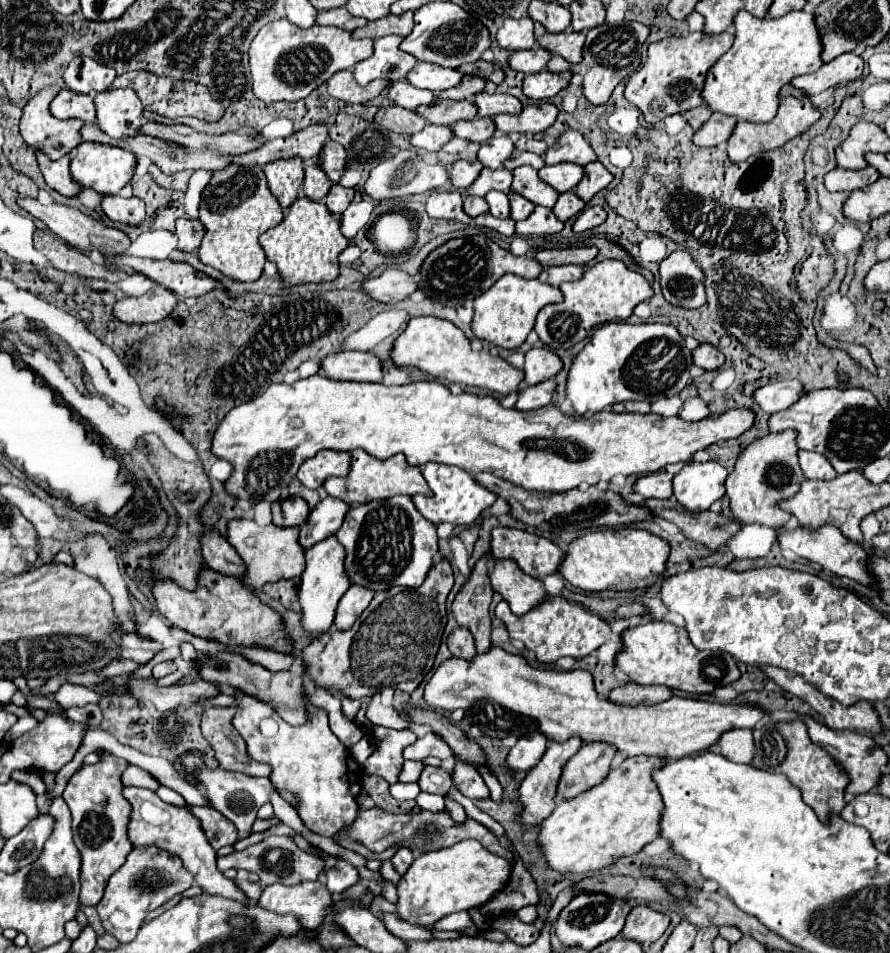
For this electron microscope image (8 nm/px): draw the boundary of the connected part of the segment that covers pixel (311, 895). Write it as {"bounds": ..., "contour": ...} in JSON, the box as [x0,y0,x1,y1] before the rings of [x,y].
{"bounds":[259,881,335,929],"contour":[[[319,881],[293,887],[273,883],[261,893],[259,905],[277,913],[295,913],[307,929],[317,929],[335,907],[331,893]]]}

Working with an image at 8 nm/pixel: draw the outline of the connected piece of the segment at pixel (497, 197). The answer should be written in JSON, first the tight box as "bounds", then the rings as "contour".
{"bounds":[485,191,509,219],"contour":[[[489,191],[485,195],[485,201],[489,203],[489,213],[491,215],[501,217],[501,219],[509,217],[509,199],[507,199],[505,193],[501,193],[501,191]]]}

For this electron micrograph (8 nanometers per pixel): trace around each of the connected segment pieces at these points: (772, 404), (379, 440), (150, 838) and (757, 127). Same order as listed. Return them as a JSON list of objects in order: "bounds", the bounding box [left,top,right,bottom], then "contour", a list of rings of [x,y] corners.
[{"bounds":[755,379,803,413],"contour":[[[783,379],[769,383],[755,391],[755,401],[765,413],[777,413],[789,409],[803,393],[803,385],[797,379]]]},{"bounds":[213,375,755,503],"contour":[[[313,375],[313,377],[307,377],[307,379],[301,379],[293,385],[287,385],[287,383],[275,383],[271,385],[261,397],[255,397],[253,401],[247,401],[245,405],[239,405],[237,409],[231,409],[225,419],[221,421],[219,429],[215,431],[215,437],[213,437],[213,455],[217,455],[219,459],[225,459],[229,463],[233,463],[235,471],[231,475],[231,479],[225,483],[227,485],[227,491],[233,493],[235,497],[239,499],[247,499],[249,503],[257,503],[261,499],[269,499],[269,501],[277,501],[279,495],[281,495],[281,487],[283,485],[289,485],[301,465],[301,461],[313,457],[317,451],[321,449],[335,449],[335,451],[353,451],[353,449],[365,449],[369,455],[373,457],[379,457],[379,459],[389,459],[391,455],[397,455],[397,453],[403,453],[407,463],[409,465],[423,465],[427,461],[435,461],[435,463],[445,463],[445,465],[453,465],[453,467],[459,467],[463,471],[489,471],[505,481],[511,481],[513,485],[519,485],[523,489],[531,489],[531,491],[551,491],[551,493],[561,493],[561,491],[569,491],[569,489],[577,489],[579,485],[587,483],[587,485],[597,485],[599,481],[609,481],[611,477],[615,475],[647,475],[647,473],[653,473],[653,471],[641,471],[641,469],[663,469],[665,465],[669,463],[687,463],[691,461],[693,453],[699,451],[699,449],[705,449],[721,439],[733,439],[733,437],[739,437],[741,433],[745,433],[755,421],[755,413],[745,409],[745,407],[737,407],[737,409],[727,409],[723,411],[721,415],[717,417],[705,417],[701,421],[695,421],[695,423],[689,423],[689,421],[683,421],[681,417],[661,417],[661,415],[655,415],[655,413],[647,413],[647,415],[637,415],[637,413],[613,413],[613,411],[601,411],[601,413],[595,413],[593,417],[581,417],[581,415],[565,415],[559,411],[559,407],[555,405],[549,405],[549,407],[543,407],[539,411],[517,411],[517,409],[505,409],[499,405],[499,401],[491,395],[485,395],[485,397],[479,397],[475,393],[461,393],[461,395],[453,395],[449,391],[447,385],[443,383],[437,383],[437,381],[419,381],[419,383],[409,383],[409,385],[403,385],[403,387],[393,387],[393,385],[381,385],[381,383],[357,383],[357,381],[335,381],[335,379],[329,379],[325,375]]]},{"bounds":[123,787,247,903],"contour":[[[125,787],[123,797],[131,803],[129,841],[133,843],[133,847],[157,845],[159,849],[175,853],[177,857],[183,859],[185,869],[189,869],[195,875],[195,883],[203,891],[207,891],[211,895],[221,895],[221,897],[227,897],[227,899],[237,899],[237,901],[243,901],[243,903],[247,901],[247,897],[237,889],[235,881],[225,879],[223,873],[217,869],[217,855],[215,855],[213,847],[207,843],[199,821],[189,813],[187,805],[185,807],[175,807],[175,805],[163,803],[153,791],[141,789],[141,787]]]},{"bounds":[725,85,819,165],"contour":[[[785,85],[779,91],[779,111],[773,117],[773,121],[767,123],[749,123],[749,121],[739,121],[735,127],[735,133],[731,135],[731,139],[727,141],[727,161],[725,165],[731,163],[741,163],[745,159],[749,159],[751,155],[757,155],[761,151],[771,151],[777,147],[783,147],[787,141],[791,141],[793,137],[801,135],[803,131],[807,131],[817,119],[819,119],[819,111],[811,105],[811,99],[805,97],[799,89],[793,89],[791,85]]]}]

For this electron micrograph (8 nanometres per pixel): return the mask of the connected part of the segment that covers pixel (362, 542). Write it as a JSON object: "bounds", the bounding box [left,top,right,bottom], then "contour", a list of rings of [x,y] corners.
{"bounds":[337,495,437,591],"contour":[[[395,495],[391,499],[377,499],[363,505],[353,505],[349,515],[345,517],[341,529],[337,531],[337,539],[347,551],[345,569],[353,585],[365,585],[373,591],[385,591],[393,585],[415,589],[423,583],[433,559],[437,555],[437,527],[431,521],[425,521],[417,507],[413,505],[409,495]]]}

